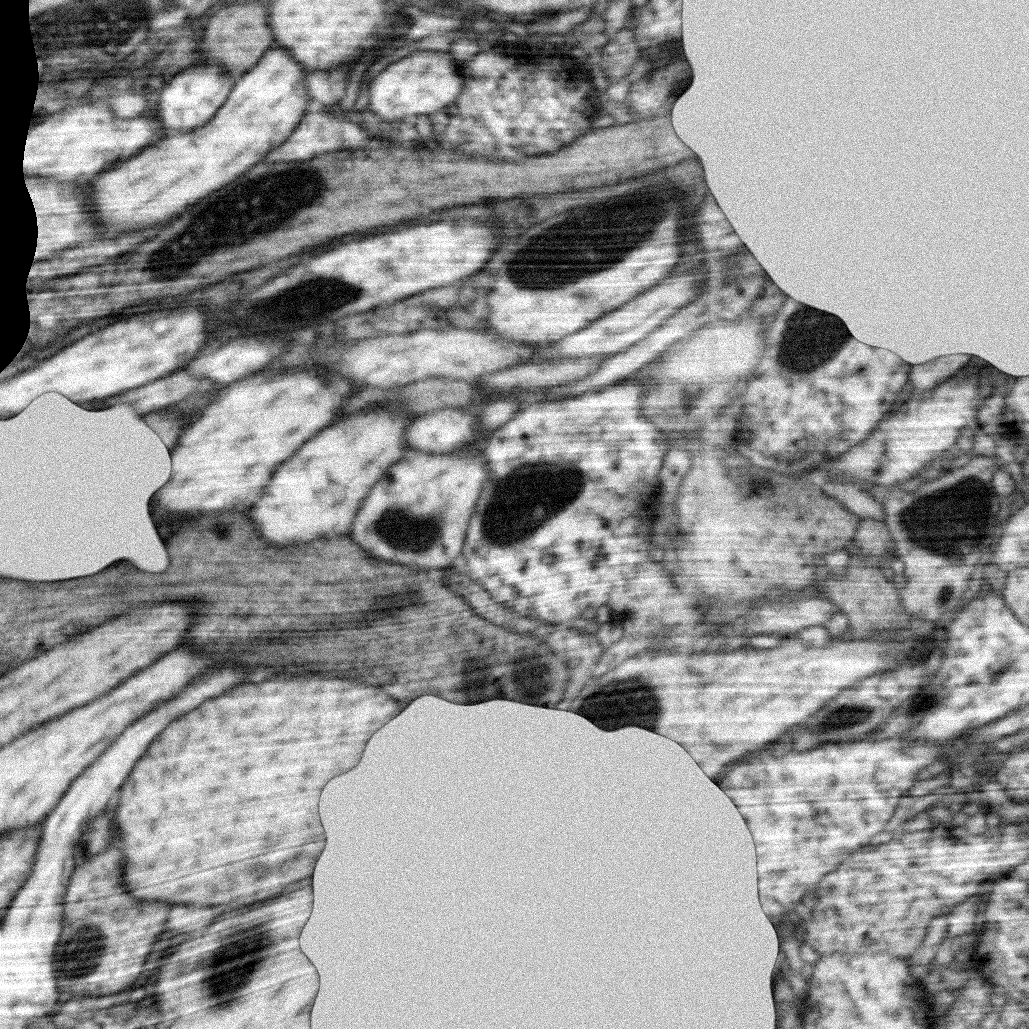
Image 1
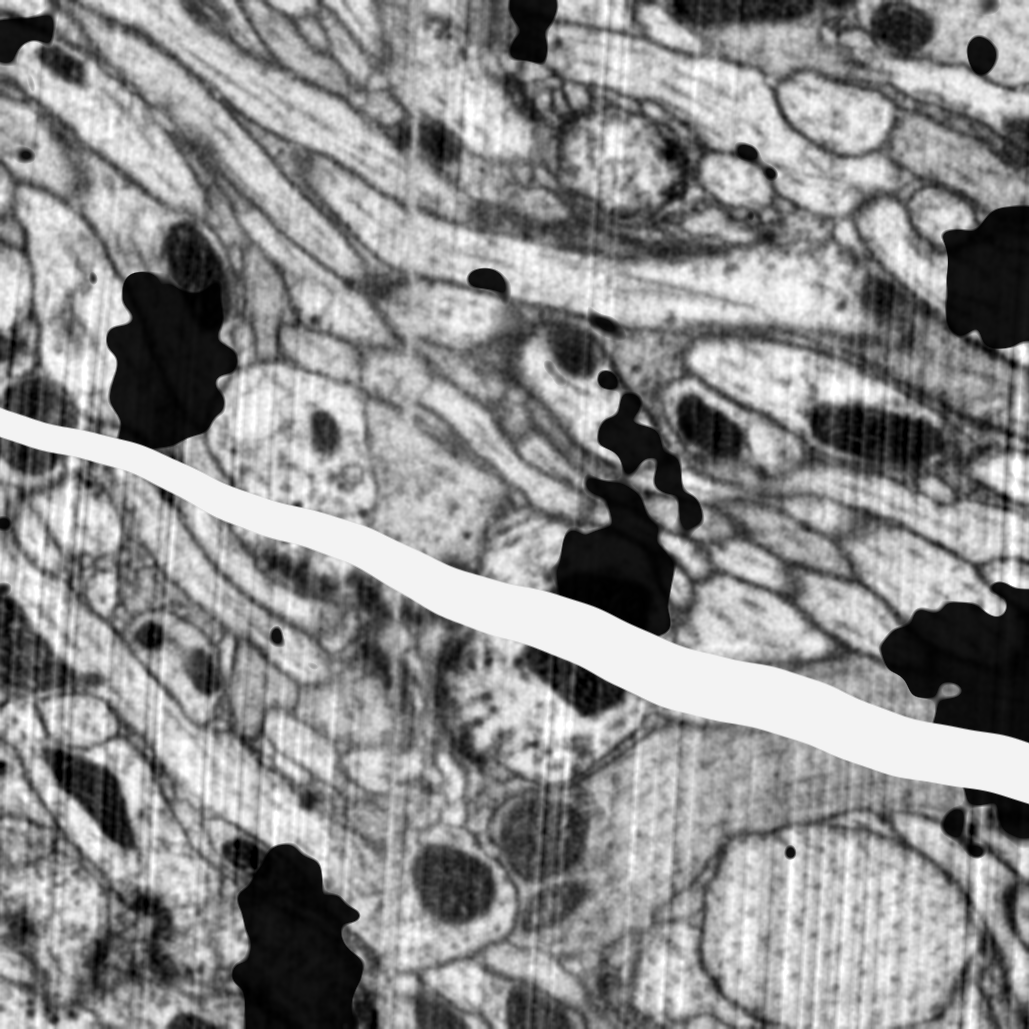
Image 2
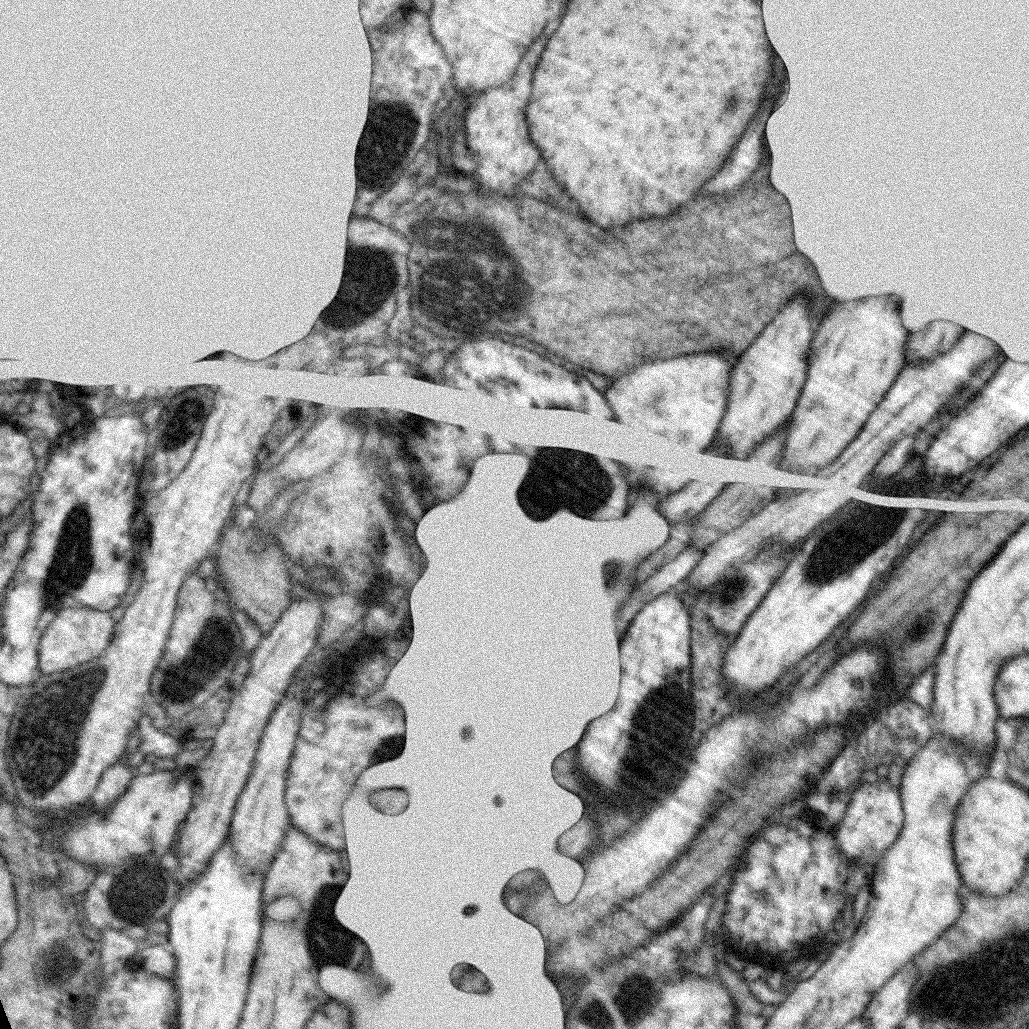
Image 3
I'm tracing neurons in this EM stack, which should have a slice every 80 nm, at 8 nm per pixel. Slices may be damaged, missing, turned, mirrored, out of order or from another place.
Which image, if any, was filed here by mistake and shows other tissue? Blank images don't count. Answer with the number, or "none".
none

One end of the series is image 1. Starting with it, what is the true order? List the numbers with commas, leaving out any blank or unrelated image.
1, 3, 2

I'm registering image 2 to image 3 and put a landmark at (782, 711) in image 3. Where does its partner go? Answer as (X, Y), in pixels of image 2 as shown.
(699, 298)

